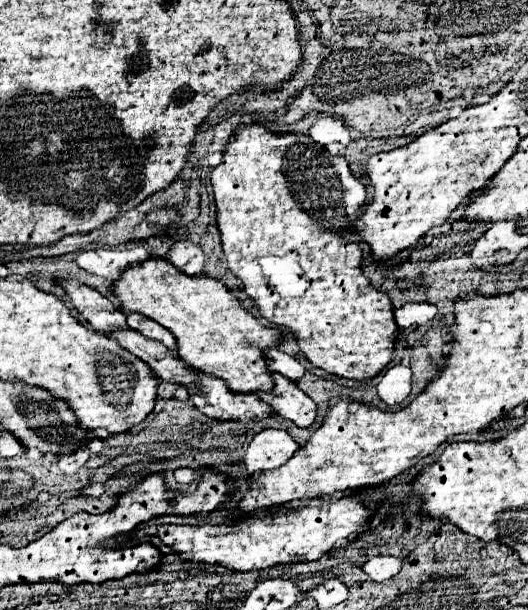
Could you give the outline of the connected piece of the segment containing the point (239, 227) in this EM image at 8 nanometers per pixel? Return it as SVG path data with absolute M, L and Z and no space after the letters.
M259 123L239 125L233 135L235 141L227 145L221 163L211 171L217 229L229 269L243 281L261 317L291 329L303 355L315 367L343 379L373 379L395 359L397 323L389 295L373 289L361 273L359 245L341 239L341 233L351 229L349 217L365 205L365 187L351 175L345 157L331 155L309 135L275 135Z

